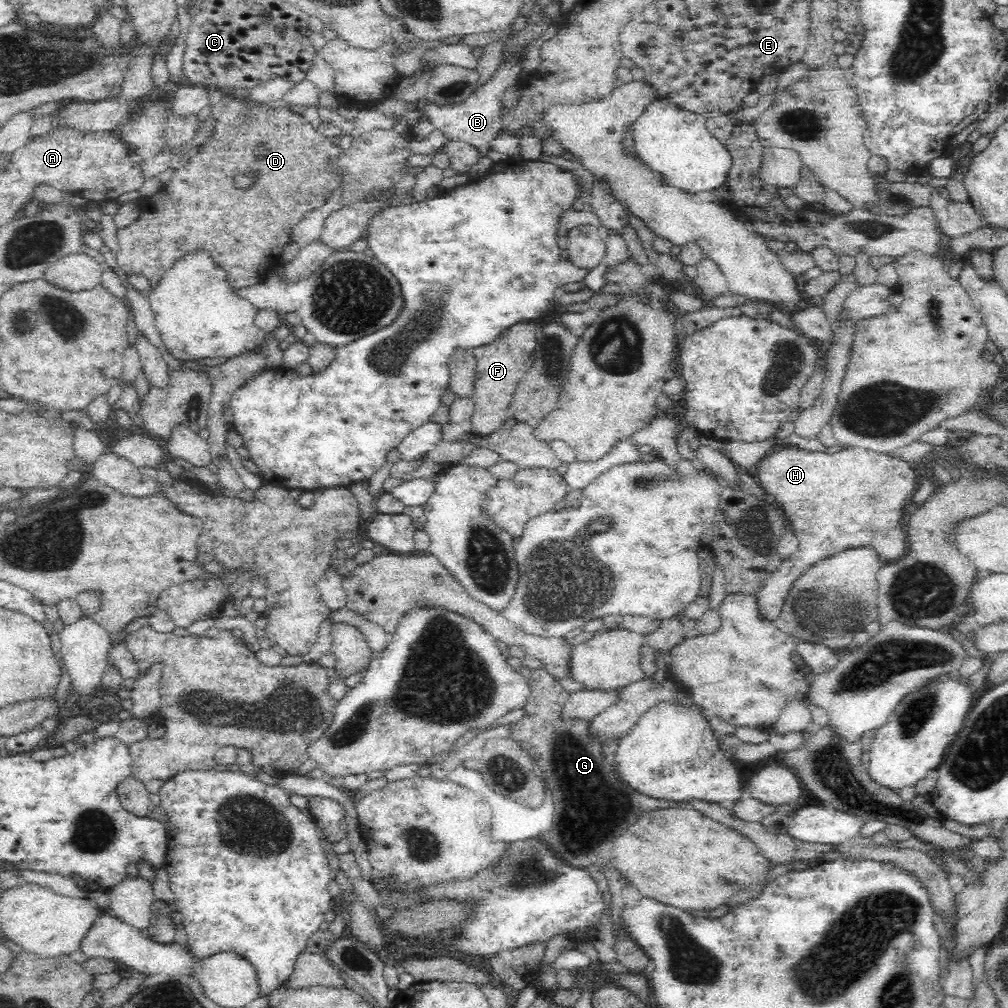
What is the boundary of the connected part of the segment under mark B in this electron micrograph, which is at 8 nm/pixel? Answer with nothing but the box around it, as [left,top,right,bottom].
[419,49,526,179]

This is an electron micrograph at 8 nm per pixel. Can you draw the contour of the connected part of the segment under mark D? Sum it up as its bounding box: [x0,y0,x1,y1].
[116,93,341,289]

